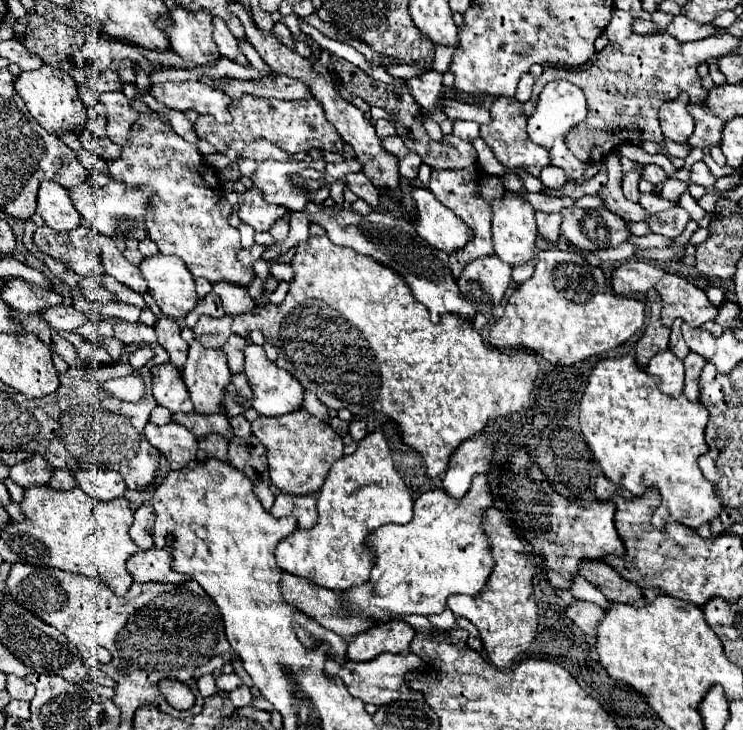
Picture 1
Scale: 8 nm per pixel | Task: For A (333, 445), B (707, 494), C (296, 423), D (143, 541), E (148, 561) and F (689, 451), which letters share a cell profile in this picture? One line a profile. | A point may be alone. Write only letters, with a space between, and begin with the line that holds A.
A C
B F
D
E

